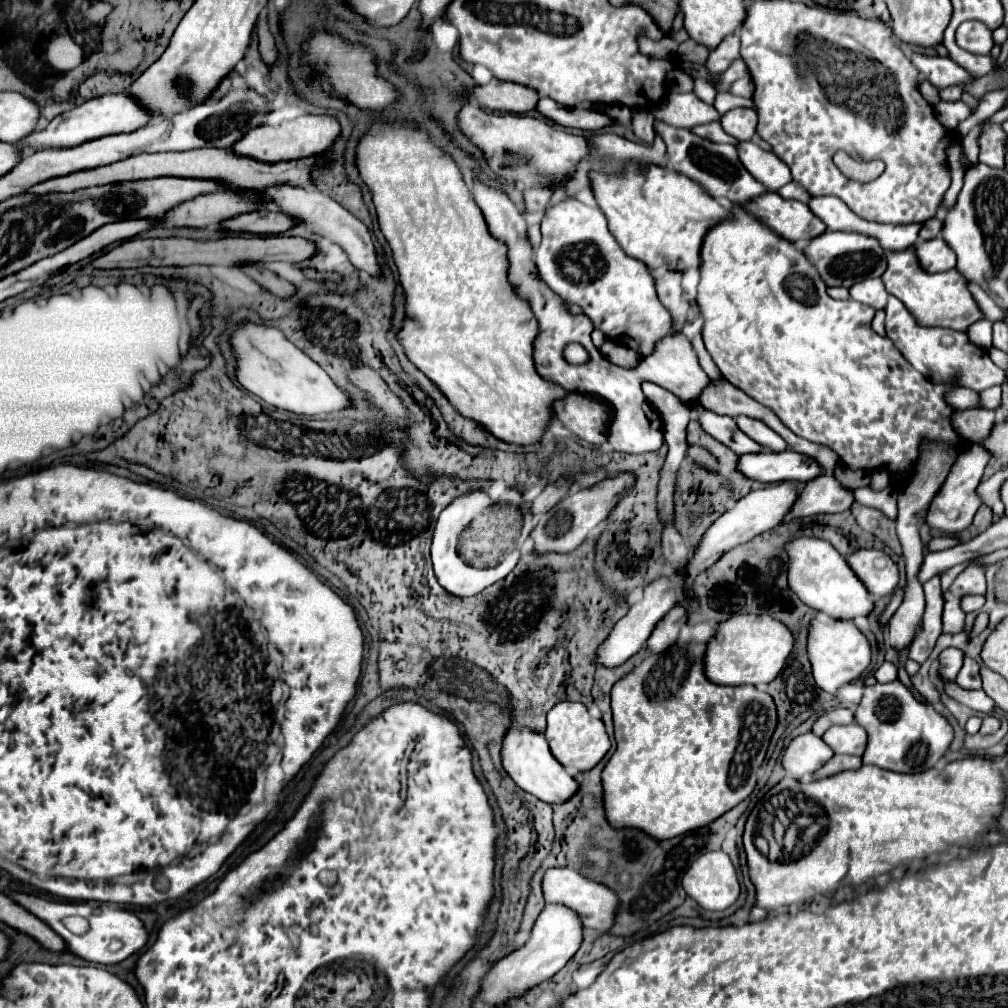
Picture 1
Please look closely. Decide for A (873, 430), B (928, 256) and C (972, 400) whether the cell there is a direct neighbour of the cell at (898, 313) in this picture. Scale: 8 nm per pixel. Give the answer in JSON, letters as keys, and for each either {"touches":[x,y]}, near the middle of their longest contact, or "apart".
{"A":{"touches":[915,367]},"B":"apart","C":{"touches":[968,388]}}

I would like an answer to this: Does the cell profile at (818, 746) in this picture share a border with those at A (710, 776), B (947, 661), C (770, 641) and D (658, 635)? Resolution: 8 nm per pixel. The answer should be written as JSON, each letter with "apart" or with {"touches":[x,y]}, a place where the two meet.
{"A":"apart","B":"apart","C":"apart","D":"apart"}

